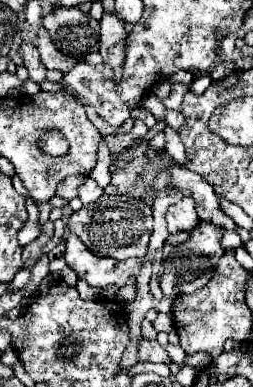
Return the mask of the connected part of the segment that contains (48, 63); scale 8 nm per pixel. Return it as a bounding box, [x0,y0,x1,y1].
[35,27,77,73]

